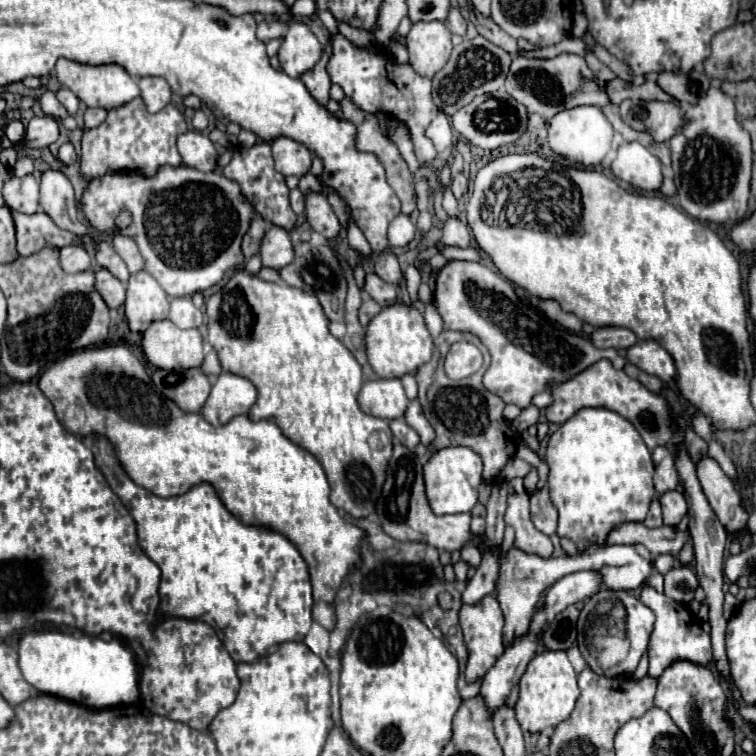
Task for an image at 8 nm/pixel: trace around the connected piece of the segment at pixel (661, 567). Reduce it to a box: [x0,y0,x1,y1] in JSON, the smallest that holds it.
[656,554,676,574]

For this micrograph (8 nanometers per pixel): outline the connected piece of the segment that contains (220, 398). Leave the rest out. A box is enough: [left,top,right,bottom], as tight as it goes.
[202,372,256,424]

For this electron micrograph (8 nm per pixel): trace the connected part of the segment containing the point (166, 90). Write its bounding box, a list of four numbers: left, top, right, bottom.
[138,76,172,114]

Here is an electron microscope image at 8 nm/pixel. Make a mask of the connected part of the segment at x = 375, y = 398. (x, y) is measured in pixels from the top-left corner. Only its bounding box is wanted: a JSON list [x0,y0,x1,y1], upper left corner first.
[358,378,408,420]

